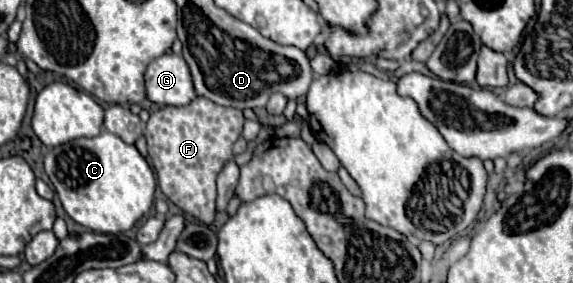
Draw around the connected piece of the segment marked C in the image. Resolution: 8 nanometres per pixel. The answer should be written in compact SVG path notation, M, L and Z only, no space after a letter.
M108 131L50 149L44 157L44 169L66 213L96 233L122 233L132 229L154 201L156 179L148 161L134 145L124 143Z

